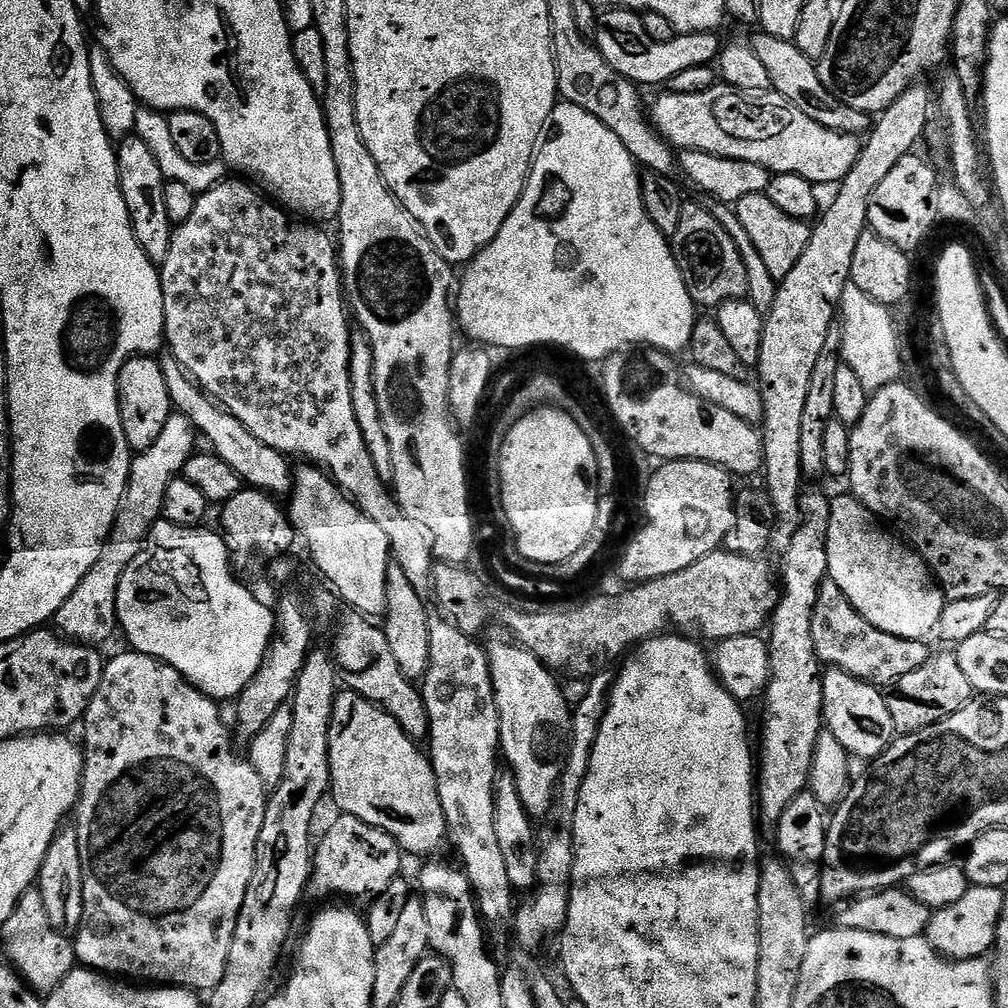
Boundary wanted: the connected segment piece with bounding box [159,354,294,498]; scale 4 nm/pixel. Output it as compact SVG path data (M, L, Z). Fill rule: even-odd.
M171 354L161 355L159 362L173 409L179 415L185 416L203 439L204 436L208 439L207 447L214 455L222 458L222 462L226 462L226 466L230 466L230 470L234 470L234 474L238 474L240 481L247 487L257 488L258 491L267 492L277 498L287 497L292 491L294 475L293 465L288 465L291 464L289 457L266 446L266 442L258 442L258 438L254 438L254 434L250 434L250 430L246 430L246 426L242 426L242 422L238 422L234 414L227 412L200 389L199 384Z

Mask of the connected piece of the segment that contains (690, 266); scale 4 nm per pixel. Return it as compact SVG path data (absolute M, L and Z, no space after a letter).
M685 203L678 230L674 230L670 243L678 270L682 270L686 290L690 290L690 298L701 309L715 310L726 302L747 297L748 279L742 254L718 218L714 218L714 214L710 214L703 203Z

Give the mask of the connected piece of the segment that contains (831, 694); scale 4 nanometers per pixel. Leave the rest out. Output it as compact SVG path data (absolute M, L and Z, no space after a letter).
M828 668L822 676L822 706L824 728L848 751L849 757L856 756L863 762L880 757L892 744L897 729L887 709L885 693L875 684L867 684L840 668Z

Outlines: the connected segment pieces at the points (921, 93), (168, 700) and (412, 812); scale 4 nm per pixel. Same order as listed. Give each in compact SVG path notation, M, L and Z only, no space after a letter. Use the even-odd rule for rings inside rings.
M917 82L911 84L902 94L898 94L893 104L875 117L858 154L858 162L854 162L850 174L846 174L846 178L840 181L835 189L836 197L829 202L828 209L825 212L823 209L815 223L811 225L810 242L806 242L806 250L802 250L802 258L798 258L798 262L794 262L794 270L790 270L790 274L786 274L784 279L779 281L774 302L764 317L762 354L758 358L754 372L755 375L760 375L758 387L764 407L762 477L764 476L765 482L768 483L766 491L772 501L774 523L770 548L773 553L776 551L776 554L783 554L786 546L790 546L790 538L794 538L796 524L800 521L800 498L802 489L805 487L803 484L806 483L802 470L802 453L800 453L800 424L806 407L806 393L810 391L810 377L814 375L818 354L822 354L822 346L826 346L826 334L837 323L842 290L846 290L846 286L852 279L850 262L854 262L854 250L858 246L858 238L862 238L862 234L868 228L870 198L874 198L874 190L878 190L878 185L886 179L886 174L890 174L890 170L894 170L894 166L898 166L902 158L911 156L917 151L916 143L920 139L922 141L925 139L930 128L928 107L933 107L933 104L933 93L931 91L928 93L924 82Z
M135 650L120 652L113 660L109 659L104 666L102 682L98 682L98 690L94 690L94 698L90 698L90 706L84 711L82 727L84 727L84 740L82 739L82 751L84 754L84 777L80 783L80 799L76 801L74 809L74 827L78 834L78 850L82 854L82 878L84 879L84 913L80 929L74 933L74 947L76 959L83 967L91 968L105 974L115 974L120 978L133 976L136 982L151 982L156 986L175 986L195 990L200 994L211 993L212 989L222 982L222 974L226 974L226 962L230 954L230 942L234 938L234 926L238 922L238 914L242 910L242 902L246 898L246 890L250 886L250 878L254 874L256 865L256 847L258 846L258 834L262 834L262 818L266 814L268 796L266 795L266 785L262 778L258 778L258 772L254 770L251 759L242 757L236 753L237 745L234 743L233 733L224 725L224 720L220 717L221 705L204 692L200 692L192 685L180 672L175 672L169 664L164 664L160 660L153 660L152 657Z
M337 691L334 712L330 722L330 800L340 807L345 816L353 816L386 834L400 843L405 853L428 856L446 844L448 823L438 798L438 782L434 778L432 761L417 741L410 739L402 726L386 714L374 702L362 698L356 692Z

